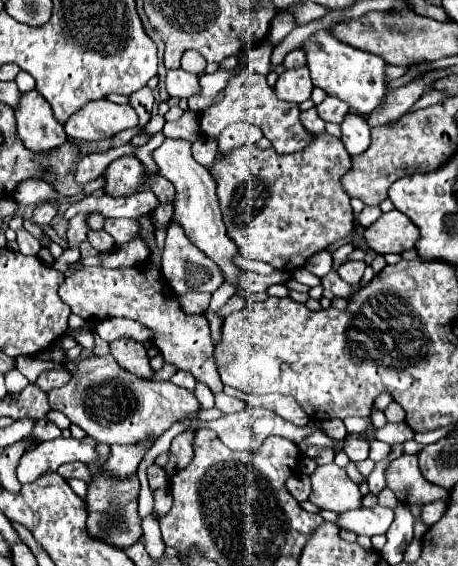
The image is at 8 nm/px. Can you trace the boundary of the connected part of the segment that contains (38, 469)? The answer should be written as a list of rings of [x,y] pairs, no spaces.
[[[69,436],[41,442],[21,456],[17,466],[17,480],[21,484],[31,484],[43,474],[55,472],[65,462],[95,462],[95,444],[97,442],[93,442],[93,438],[89,436],[85,440],[75,440]]]

